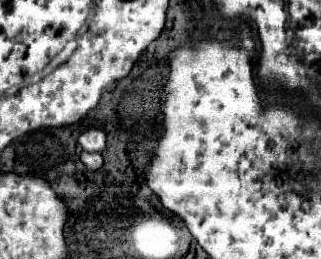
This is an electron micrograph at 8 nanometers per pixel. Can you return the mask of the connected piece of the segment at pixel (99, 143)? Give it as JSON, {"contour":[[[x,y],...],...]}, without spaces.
{"contour":[[[89,128],[79,136],[79,144],[87,152],[103,152],[105,150],[105,132],[99,128]]]}

